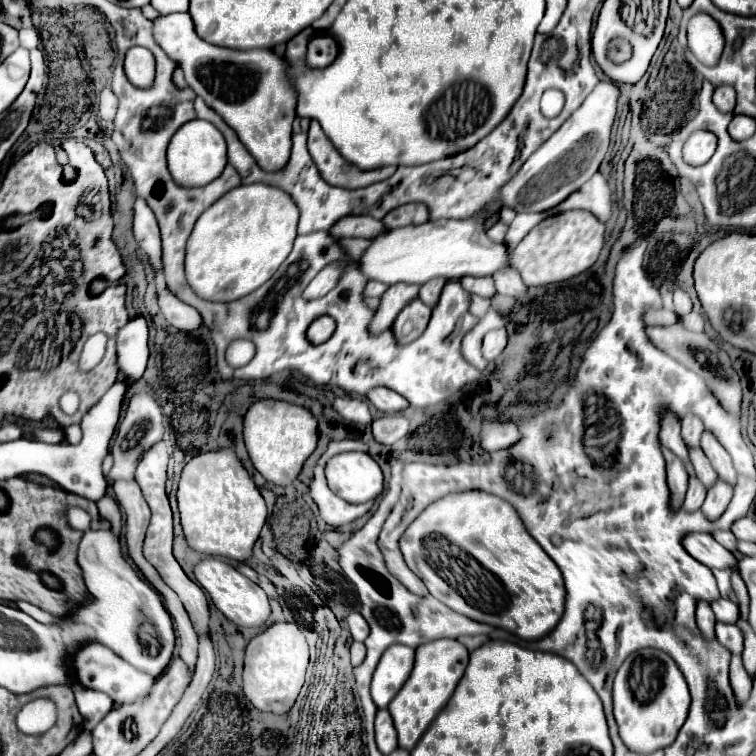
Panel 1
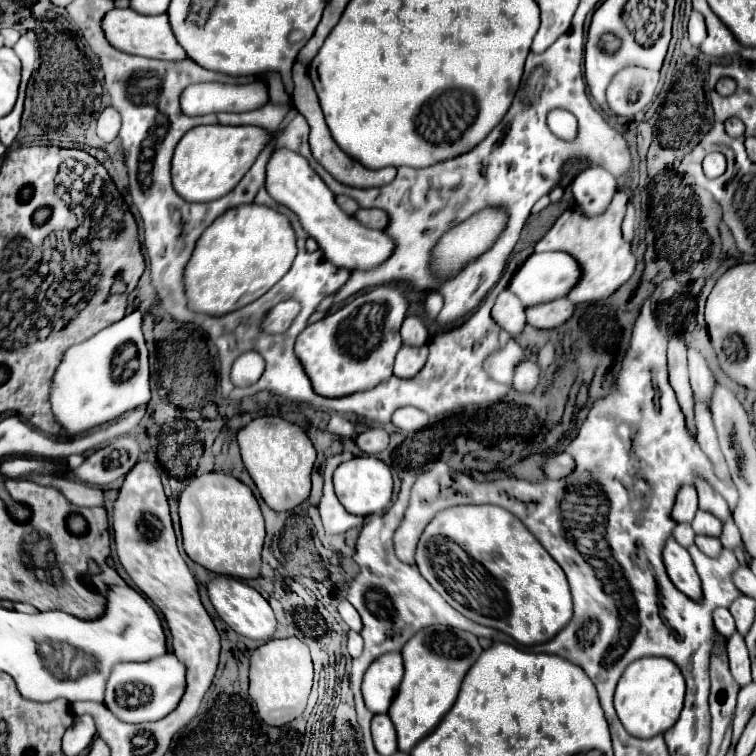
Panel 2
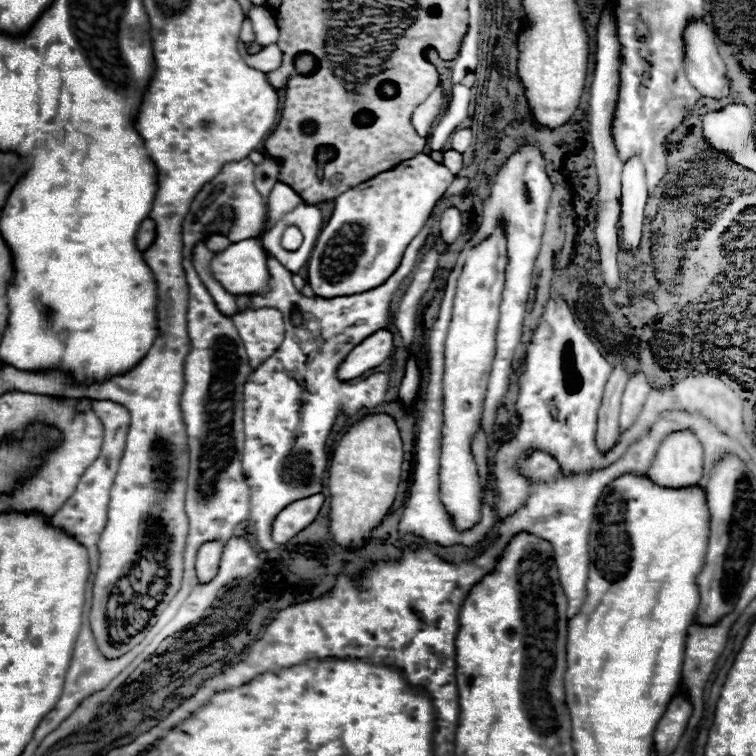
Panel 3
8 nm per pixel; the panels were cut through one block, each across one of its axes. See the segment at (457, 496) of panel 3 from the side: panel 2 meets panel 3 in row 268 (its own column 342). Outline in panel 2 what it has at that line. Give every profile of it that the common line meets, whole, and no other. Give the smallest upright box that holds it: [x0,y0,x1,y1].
[334,456,392,516]

